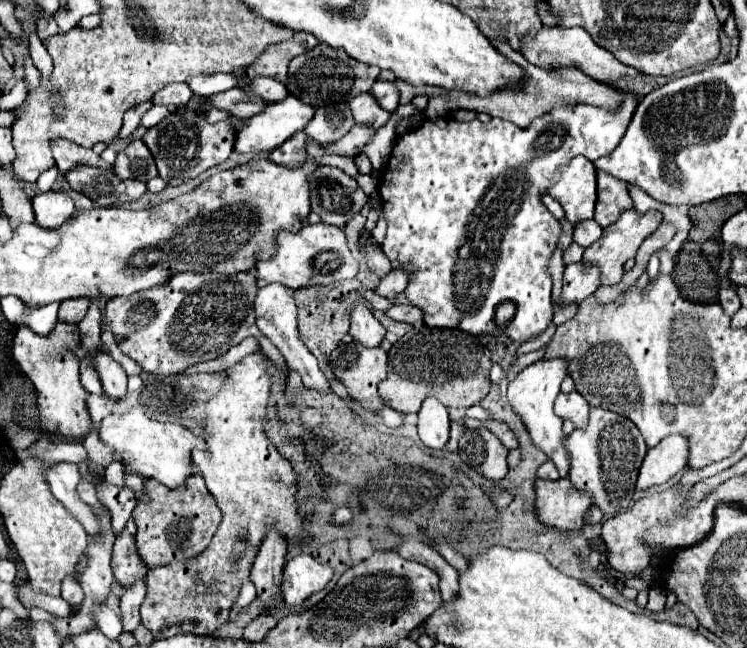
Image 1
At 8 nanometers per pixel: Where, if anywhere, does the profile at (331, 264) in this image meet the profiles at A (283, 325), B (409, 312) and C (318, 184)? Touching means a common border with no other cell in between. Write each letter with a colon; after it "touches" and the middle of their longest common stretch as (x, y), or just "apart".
A: touches (277, 283)
B: apart
C: touches (332, 224)

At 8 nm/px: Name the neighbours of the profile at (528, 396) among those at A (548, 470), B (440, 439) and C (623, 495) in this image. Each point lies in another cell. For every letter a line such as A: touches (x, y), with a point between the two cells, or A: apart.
A: touches (555, 467)
B: apart
C: touches (568, 455)

